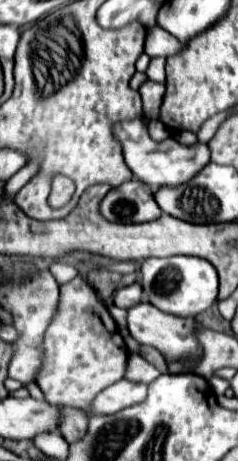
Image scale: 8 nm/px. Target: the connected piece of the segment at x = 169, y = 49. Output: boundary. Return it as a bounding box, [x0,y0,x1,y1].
[145,27,185,57]

